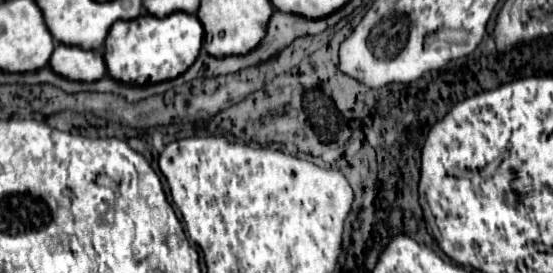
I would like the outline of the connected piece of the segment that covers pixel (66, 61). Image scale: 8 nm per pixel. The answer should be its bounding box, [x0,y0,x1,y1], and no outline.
[49,44,105,82]

